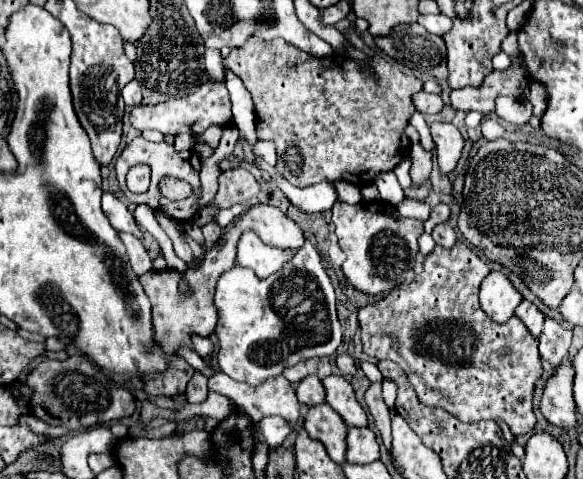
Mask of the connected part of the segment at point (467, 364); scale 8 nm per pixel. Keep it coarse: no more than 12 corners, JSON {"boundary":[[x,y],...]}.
{"boundary":[[465,243],[359,309],[363,353],[463,423],[537,423],[539,343]]}

